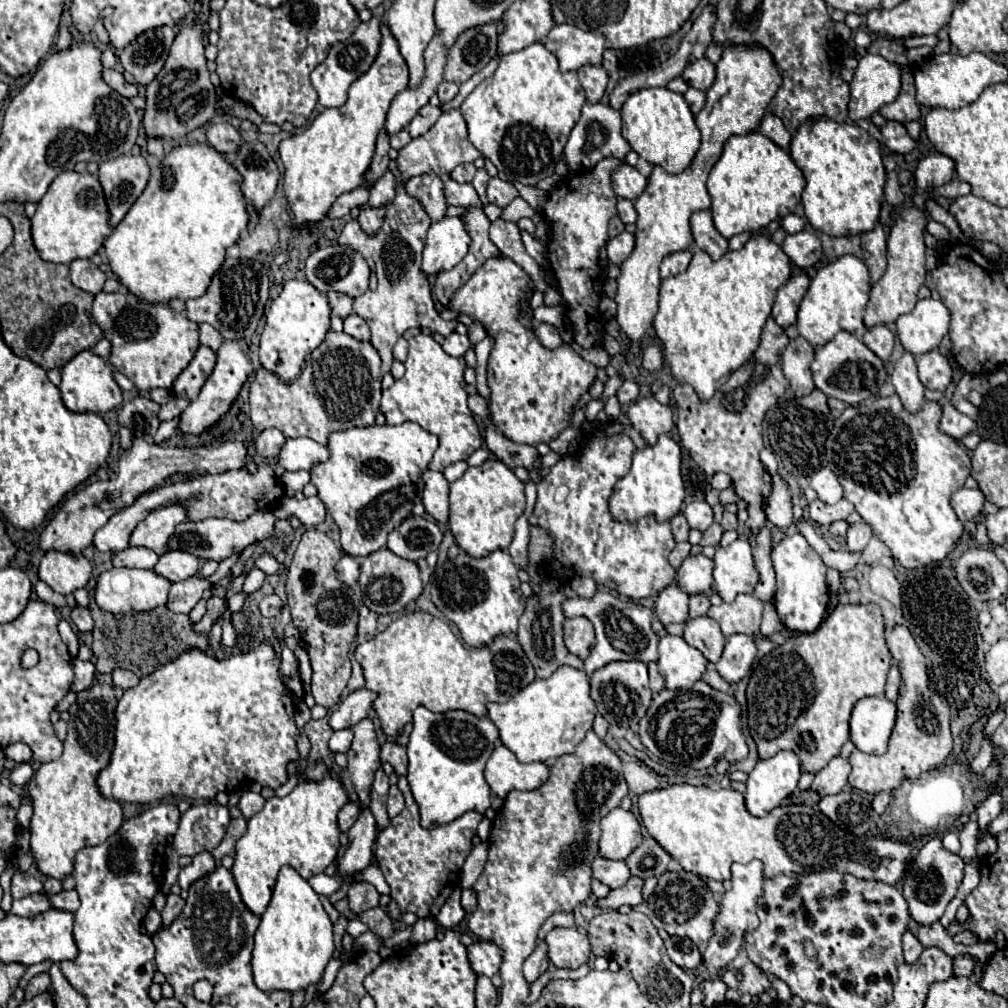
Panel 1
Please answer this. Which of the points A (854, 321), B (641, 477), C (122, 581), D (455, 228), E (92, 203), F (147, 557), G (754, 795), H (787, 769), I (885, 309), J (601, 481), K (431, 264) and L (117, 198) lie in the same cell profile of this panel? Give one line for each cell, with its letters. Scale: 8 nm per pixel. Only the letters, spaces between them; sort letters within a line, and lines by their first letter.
A
B
C
D K
E
F
G H
I
J
L

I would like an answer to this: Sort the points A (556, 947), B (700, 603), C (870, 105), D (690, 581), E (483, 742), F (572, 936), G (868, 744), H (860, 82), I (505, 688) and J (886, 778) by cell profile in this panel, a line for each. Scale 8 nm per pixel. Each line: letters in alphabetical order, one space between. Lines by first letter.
A F
B
C H
D
E
G
I
J

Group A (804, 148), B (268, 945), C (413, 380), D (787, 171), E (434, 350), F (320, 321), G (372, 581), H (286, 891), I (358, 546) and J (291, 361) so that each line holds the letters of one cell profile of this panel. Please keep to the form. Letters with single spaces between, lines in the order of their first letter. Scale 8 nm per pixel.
A
B H
C E
D
F J
G
I

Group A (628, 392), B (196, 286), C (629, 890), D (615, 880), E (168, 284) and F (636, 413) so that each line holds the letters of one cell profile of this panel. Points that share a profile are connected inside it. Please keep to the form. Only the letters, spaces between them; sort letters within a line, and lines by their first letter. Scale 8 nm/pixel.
A
B E
C
D
F

